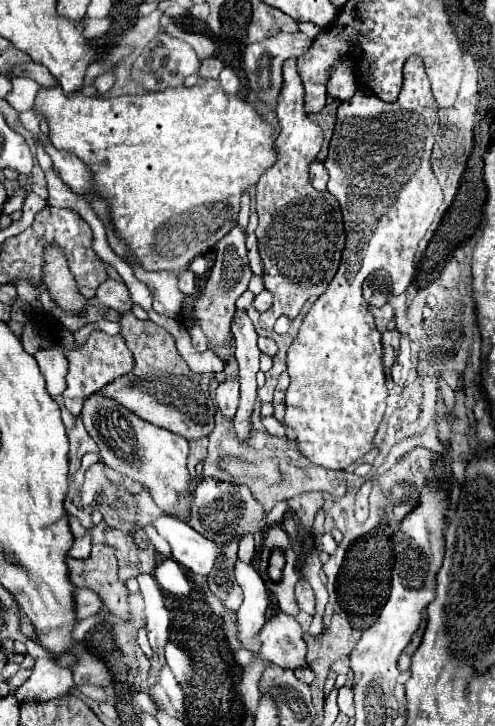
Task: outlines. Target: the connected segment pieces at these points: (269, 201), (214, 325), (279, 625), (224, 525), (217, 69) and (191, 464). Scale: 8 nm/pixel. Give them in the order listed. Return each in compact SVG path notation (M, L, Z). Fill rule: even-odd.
M289 58L283 64L283 78L285 82L277 106L281 126L275 140L277 160L275 166L271 166L257 182L255 204L259 214L255 234L263 260L263 284L265 290L273 294L273 306L259 318L259 324L265 330L273 330L273 324L281 314L295 318L311 296L321 296L325 292L339 268L345 246L343 216L337 200L329 192L317 192L309 182L309 164L321 148L323 130L309 120L303 110L303 86L295 58Z
M237 224L225 238L217 242L217 258L211 268L209 280L205 290L195 298L193 304L193 316L197 318L201 330L205 332L209 340L211 350L229 350L233 348L233 332L231 332L231 322L235 316L235 300L247 290L249 278L253 276L249 268L249 258L247 258L247 232Z
M279 610L265 622L265 626L259 630L259 642L261 646L257 654L263 662L273 662L293 670L307 666L307 646L303 640L303 630L299 622L283 610Z
M201 478L197 482L193 504L195 504L195 508L193 508L193 516L191 516L189 526L217 544L227 542L227 538L233 538L233 534L243 534L243 536L249 532L255 534L263 516L265 516L265 510L251 496L249 488L241 490L237 484L221 482L217 478Z
M207 58L201 62L201 74L207 74L207 78L219 78L223 70L223 62L219 58Z
M201 438L197 440L190 441L189 443L189 457L187 462L188 470L195 478L196 473L196 466L197 464L205 460L207 457L207 446L208 446L208 440L207 438Z

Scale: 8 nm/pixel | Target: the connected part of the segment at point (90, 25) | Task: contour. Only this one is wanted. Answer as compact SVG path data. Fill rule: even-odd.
M85 18L85 22L83 22L83 36L87 40L93 40L93 38L103 36L109 28L111 28L111 18L103 18L103 20Z

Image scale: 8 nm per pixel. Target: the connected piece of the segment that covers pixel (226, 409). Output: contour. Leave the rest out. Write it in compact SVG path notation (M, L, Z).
M227 378L217 388L217 406L225 420L233 420L239 406L239 382Z

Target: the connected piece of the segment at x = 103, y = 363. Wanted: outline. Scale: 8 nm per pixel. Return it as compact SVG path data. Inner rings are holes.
M43 326L51 336L55 336L55 340L69 350L67 352L67 360L69 360L69 372L67 372L67 390L63 392L63 398L65 398L65 406L71 414L79 416L81 414L81 408L83 408L83 402L93 394L93 392L99 392L105 384L113 382L115 378L127 374L127 370L131 370L133 366L133 354L129 352L127 344L123 342L121 336L107 336L105 332L91 332L91 336L87 338L85 346L83 348L73 348L73 334L63 328L63 326L57 326L57 328L51 328L51 326Z

